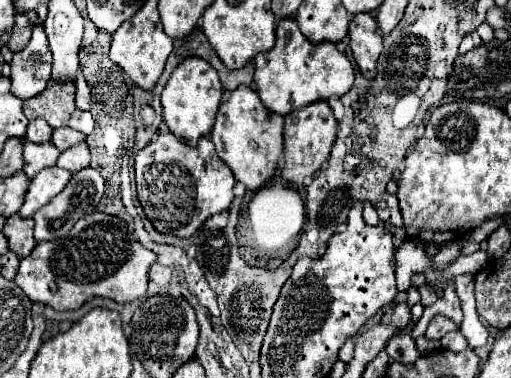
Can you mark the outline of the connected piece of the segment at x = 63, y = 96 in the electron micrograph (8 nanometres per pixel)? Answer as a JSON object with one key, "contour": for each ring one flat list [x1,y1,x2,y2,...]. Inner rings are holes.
{"contour":[[49,79,45,91,35,95,33,99,23,101,23,113,33,119,41,117,51,127,63,127,69,121,71,111,75,111,75,81,61,83,57,79]]}

